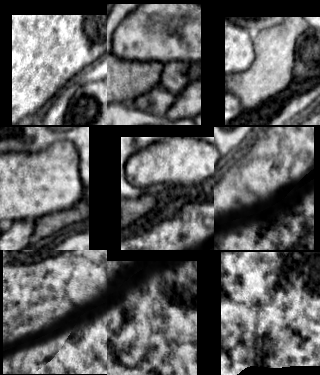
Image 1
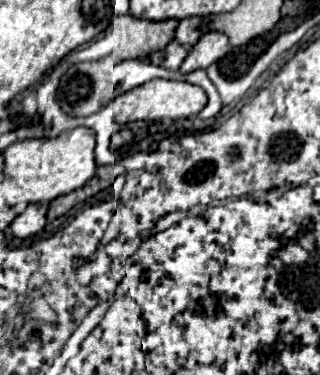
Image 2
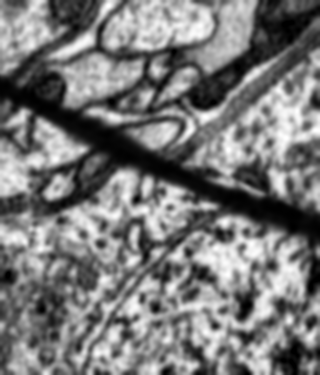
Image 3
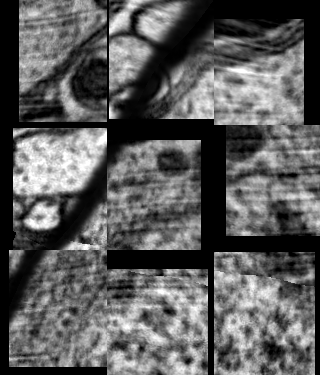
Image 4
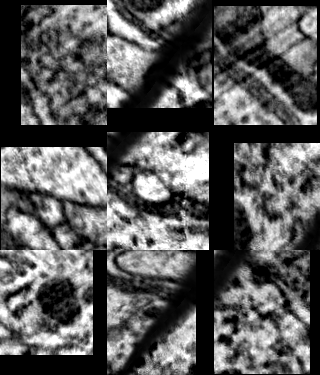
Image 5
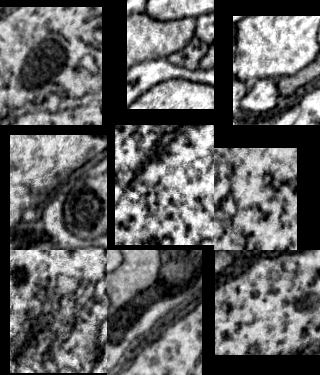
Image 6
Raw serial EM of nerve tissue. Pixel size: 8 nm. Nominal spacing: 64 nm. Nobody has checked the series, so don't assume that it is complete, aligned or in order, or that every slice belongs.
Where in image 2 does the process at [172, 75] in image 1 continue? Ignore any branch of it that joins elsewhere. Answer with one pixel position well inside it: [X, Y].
[189, 32]

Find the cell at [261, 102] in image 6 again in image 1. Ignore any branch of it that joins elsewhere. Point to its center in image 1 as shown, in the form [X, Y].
[16, 240]

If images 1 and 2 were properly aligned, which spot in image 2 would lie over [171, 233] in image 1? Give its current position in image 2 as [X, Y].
[147, 163]

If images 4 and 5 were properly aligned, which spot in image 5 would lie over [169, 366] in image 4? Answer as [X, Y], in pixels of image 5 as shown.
[221, 327]

